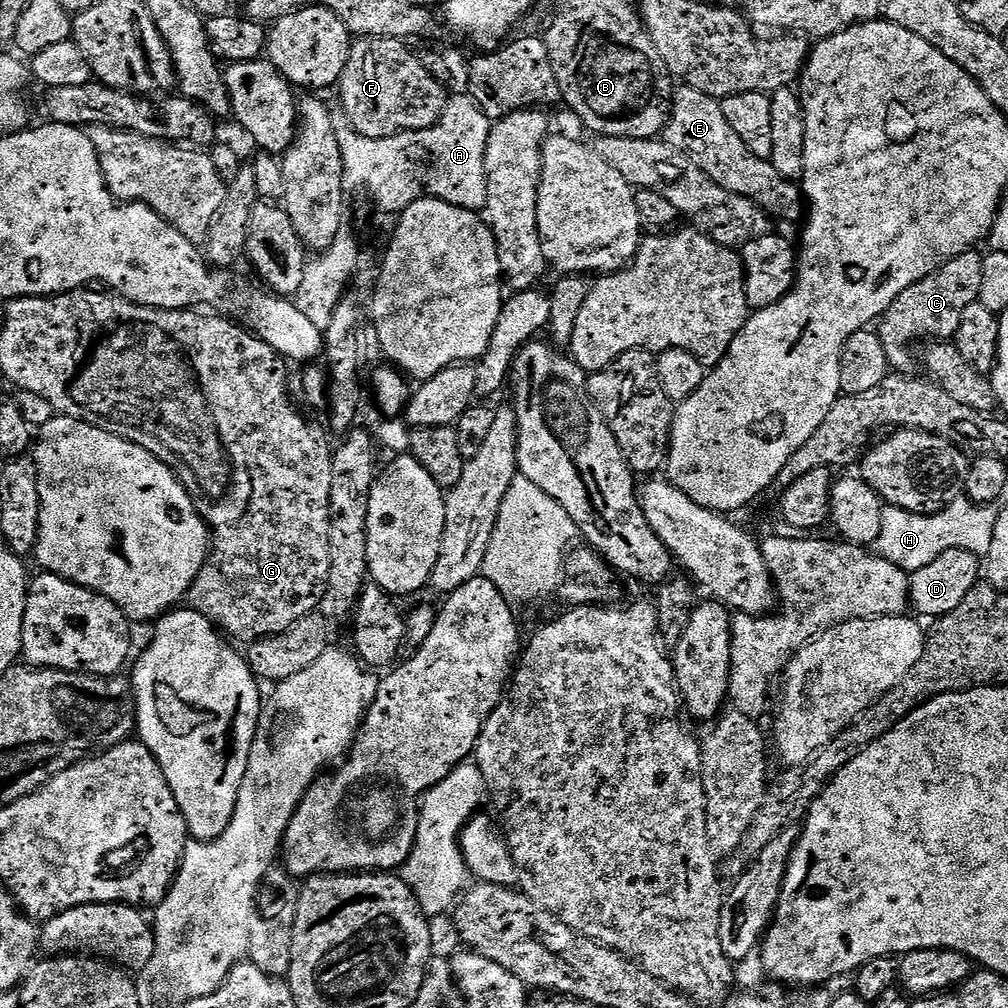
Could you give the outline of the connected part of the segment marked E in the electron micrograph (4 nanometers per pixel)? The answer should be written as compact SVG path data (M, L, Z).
M687 86L677 89L676 100L674 96L670 104L668 122L662 133L669 146L691 158L696 167L703 170L711 180L718 182L718 186L759 204L769 217L796 220L801 215L801 219L806 212L802 203L801 185L782 178L782 174L774 170L771 160L763 160L746 150L746 142L742 142L742 138L734 134L730 122L726 122L726 114L722 114L720 100Z

